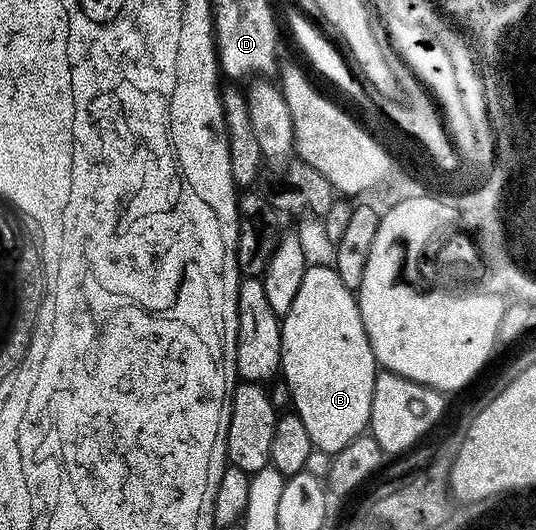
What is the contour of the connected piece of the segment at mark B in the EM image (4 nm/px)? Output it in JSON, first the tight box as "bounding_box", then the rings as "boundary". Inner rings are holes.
{"bounding_box":[280,263,378,454],"boundary":[[[313,263],[302,274],[298,295],[280,325],[282,334],[282,378],[289,386],[294,413],[302,420],[310,436],[313,449],[335,454],[344,449],[355,436],[365,435],[370,418],[370,402],[374,394],[374,382],[378,365],[366,334],[366,326],[360,317],[358,296],[353,289],[338,278],[335,267]]]}

